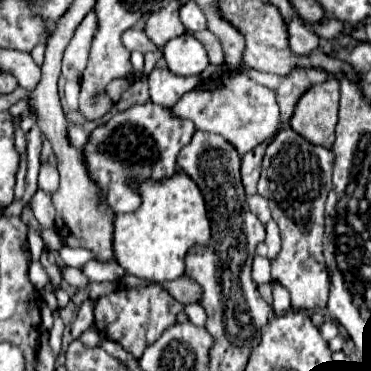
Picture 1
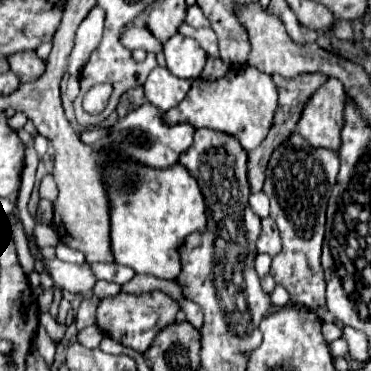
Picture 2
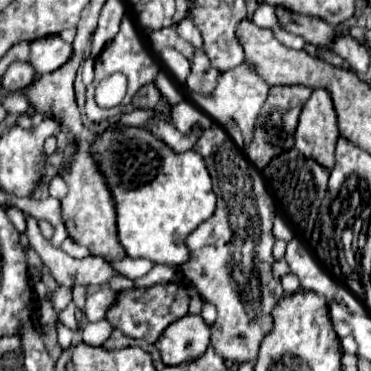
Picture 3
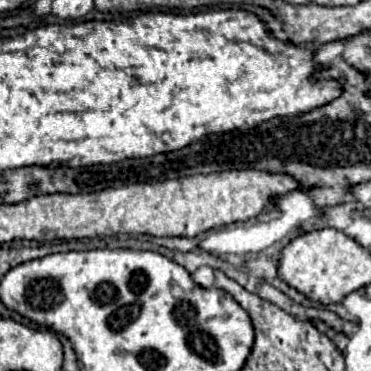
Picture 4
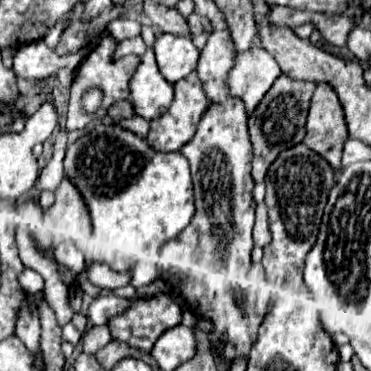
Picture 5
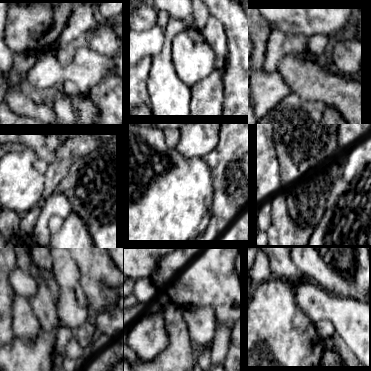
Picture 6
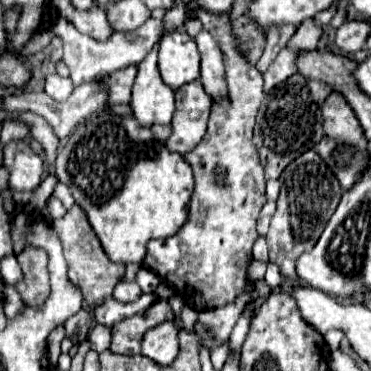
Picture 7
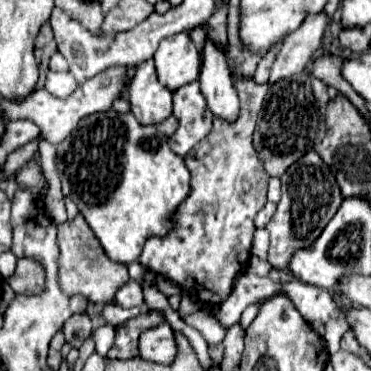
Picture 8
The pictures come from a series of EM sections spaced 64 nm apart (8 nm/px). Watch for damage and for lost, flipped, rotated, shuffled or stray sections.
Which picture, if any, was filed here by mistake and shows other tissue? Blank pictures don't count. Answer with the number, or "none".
4

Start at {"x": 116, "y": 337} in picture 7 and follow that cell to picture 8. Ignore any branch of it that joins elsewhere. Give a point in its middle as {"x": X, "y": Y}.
{"x": 127, "y": 337}

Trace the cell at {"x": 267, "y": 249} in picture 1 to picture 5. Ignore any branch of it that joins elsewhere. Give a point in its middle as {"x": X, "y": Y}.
{"x": 262, "y": 237}

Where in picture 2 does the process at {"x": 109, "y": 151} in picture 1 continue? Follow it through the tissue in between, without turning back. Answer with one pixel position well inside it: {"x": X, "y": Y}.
{"x": 142, "y": 135}

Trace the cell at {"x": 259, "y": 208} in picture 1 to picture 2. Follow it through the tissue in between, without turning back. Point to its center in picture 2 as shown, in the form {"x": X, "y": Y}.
{"x": 259, "y": 202}

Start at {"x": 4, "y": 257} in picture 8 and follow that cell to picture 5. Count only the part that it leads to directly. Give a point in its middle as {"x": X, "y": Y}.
{"x": 33, "y": 283}

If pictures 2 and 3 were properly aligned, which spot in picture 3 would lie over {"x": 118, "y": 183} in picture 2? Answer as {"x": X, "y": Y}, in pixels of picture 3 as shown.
{"x": 132, "y": 174}

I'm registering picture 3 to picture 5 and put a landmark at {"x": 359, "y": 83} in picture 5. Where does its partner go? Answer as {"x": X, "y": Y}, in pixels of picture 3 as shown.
{"x": 355, "y": 91}

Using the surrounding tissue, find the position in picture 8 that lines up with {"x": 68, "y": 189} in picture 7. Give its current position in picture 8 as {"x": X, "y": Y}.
{"x": 68, "y": 189}

